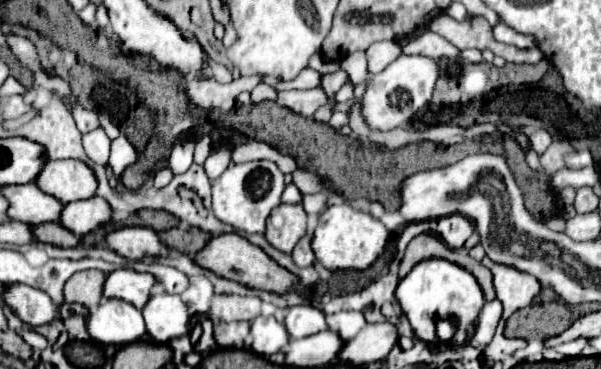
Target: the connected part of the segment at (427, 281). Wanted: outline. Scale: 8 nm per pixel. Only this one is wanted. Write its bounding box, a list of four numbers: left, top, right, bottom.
[395,258,485,348]

